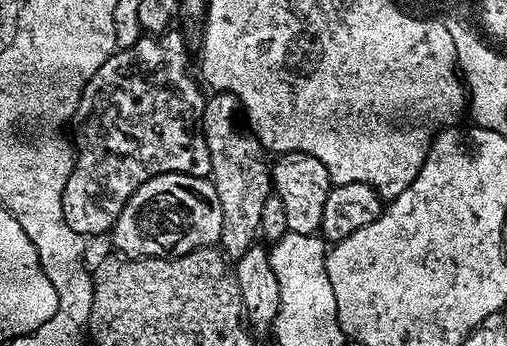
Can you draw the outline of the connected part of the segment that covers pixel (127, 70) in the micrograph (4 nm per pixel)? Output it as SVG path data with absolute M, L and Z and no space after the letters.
M168 29L161 35L154 37L141 37L124 51L116 50L115 54L110 55L105 61L105 65L101 65L101 69L97 69L97 73L93 73L93 77L85 85L85 89L79 98L79 104L73 116L73 128L75 127L75 135L73 134L74 155L71 164L71 172L69 173L69 181L65 181L65 189L63 190L63 200L61 201L61 209L65 221L69 225L69 229L73 229L79 235L90 237L90 235L106 236L110 232L111 226L117 221L117 217L121 213L121 209L129 201L129 197L138 187L145 181L149 181L158 175L165 173L181 173L182 175L192 175L193 177L208 178L211 174L211 162L209 161L209 149L207 142L203 136L203 128L191 116L191 103L185 96L191 91L191 71L187 68L187 55L183 51L174 51L173 48L179 43L179 35L175 29Z

